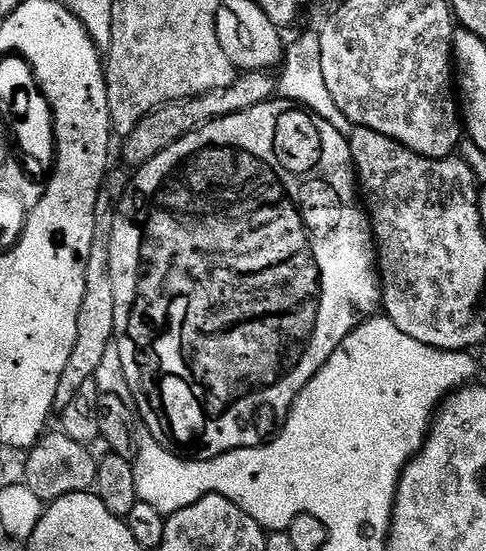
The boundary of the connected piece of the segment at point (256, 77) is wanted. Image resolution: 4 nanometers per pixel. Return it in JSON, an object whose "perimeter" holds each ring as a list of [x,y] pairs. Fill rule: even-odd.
{"perimeter":[[[267,71],[246,72],[237,75],[236,80],[229,88],[223,88],[218,92],[211,92],[205,96],[196,96],[193,100],[179,100],[173,104],[164,104],[158,110],[154,110],[142,122],[138,122],[136,128],[127,133],[124,140],[125,165],[136,164],[143,166],[155,158],[164,148],[169,148],[175,140],[189,136],[191,132],[197,132],[205,128],[214,120],[221,120],[223,116],[233,116],[239,112],[250,110],[259,104],[265,104],[273,99],[278,92],[278,84],[272,80]],[[128,163],[128,164],[127,164]]]}

